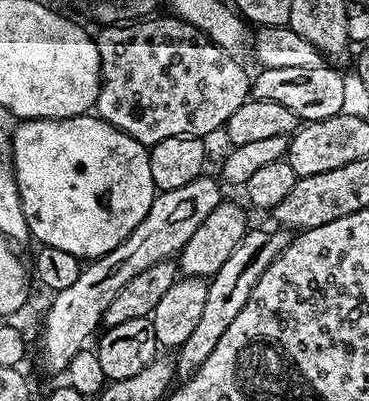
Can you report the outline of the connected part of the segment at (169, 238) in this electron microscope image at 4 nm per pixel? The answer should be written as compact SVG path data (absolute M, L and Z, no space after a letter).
M201 176L190 180L190 184L185 184L183 188L157 193L138 228L134 228L134 232L130 232L118 248L89 261L70 288L62 288L51 295L52 303L44 314L44 331L40 334L40 362L46 373L63 375L70 360L85 349L87 342L84 341L101 329L110 300L114 300L114 295L126 285L126 280L138 276L138 272L146 272L150 264L179 255L186 240L198 232L198 224L202 224L202 220L206 220L206 216L220 206L221 183L208 177Z

